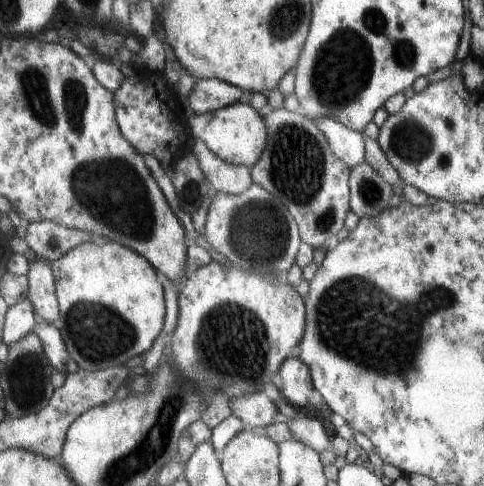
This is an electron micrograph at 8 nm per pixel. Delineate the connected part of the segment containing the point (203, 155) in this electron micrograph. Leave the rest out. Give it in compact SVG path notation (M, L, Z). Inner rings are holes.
M194 137L190 153L195 155L207 180L218 192L239 194L254 183L251 168L225 162L221 157L212 153L200 138Z

